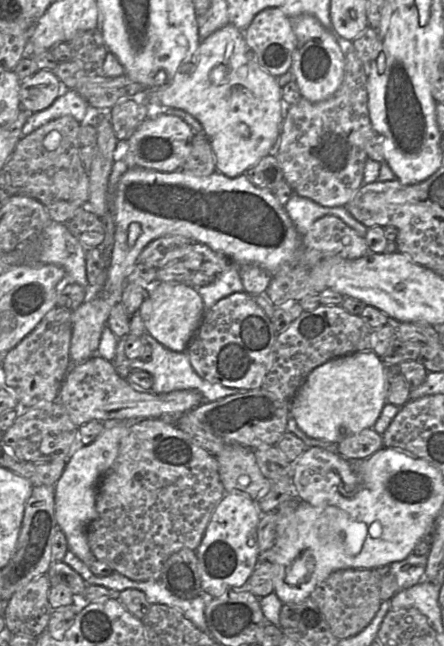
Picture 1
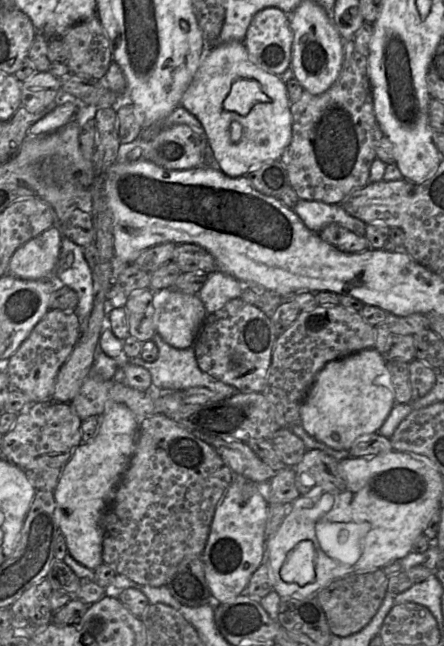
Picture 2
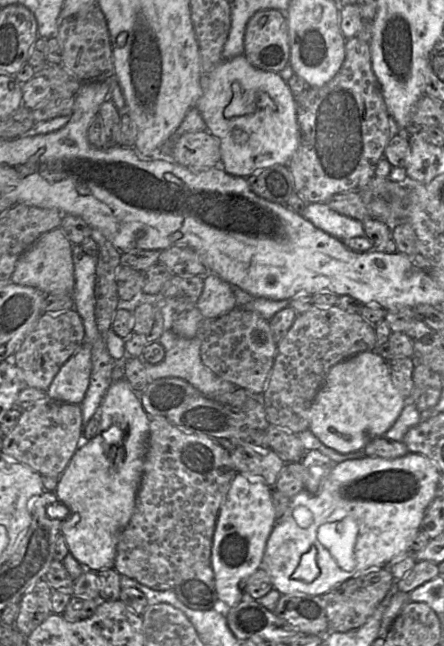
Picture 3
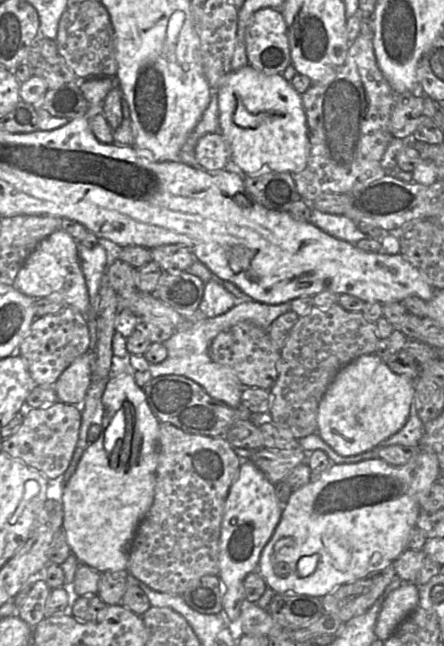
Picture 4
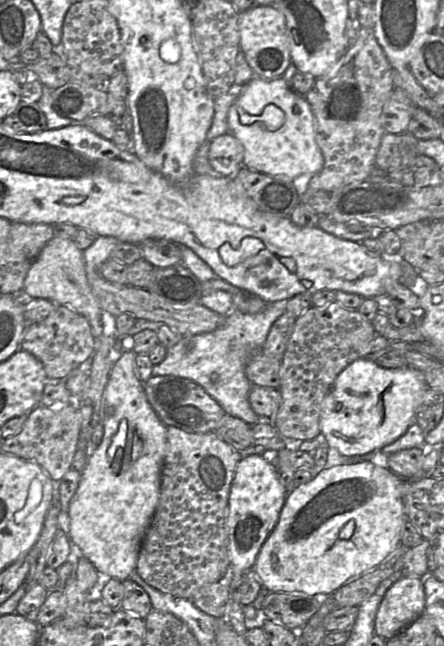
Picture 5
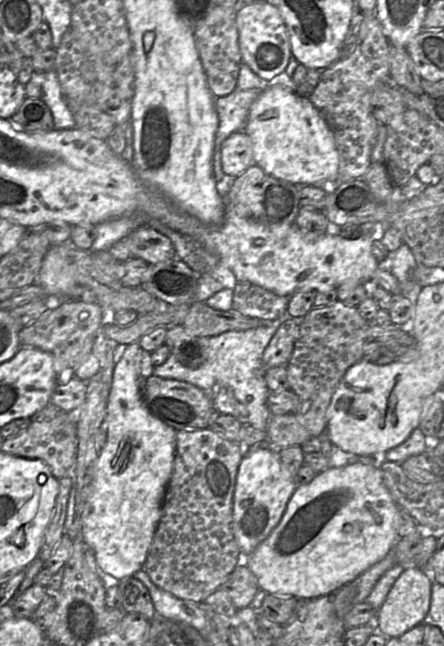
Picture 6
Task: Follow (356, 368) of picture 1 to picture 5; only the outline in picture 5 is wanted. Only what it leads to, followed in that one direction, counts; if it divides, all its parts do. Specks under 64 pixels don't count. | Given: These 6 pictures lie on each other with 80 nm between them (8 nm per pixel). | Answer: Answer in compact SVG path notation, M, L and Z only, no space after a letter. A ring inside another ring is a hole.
M367 357L356 359L337 375L323 400L320 433L324 443L345 456L379 451L415 422L420 397L427 387L424 375L412 367L387 369Z

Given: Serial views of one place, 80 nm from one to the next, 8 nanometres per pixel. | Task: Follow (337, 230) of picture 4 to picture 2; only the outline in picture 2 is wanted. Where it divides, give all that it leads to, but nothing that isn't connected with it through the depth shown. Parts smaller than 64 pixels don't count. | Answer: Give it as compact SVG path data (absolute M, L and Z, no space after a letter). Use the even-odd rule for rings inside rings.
M299 199L293 211L309 230L317 233L330 223L337 223L360 236L366 233L367 224L348 214L340 204Z

